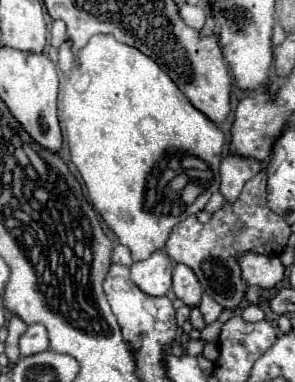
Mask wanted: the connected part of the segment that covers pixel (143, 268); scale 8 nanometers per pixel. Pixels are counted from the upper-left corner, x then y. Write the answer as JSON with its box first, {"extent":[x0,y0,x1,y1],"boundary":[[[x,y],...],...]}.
{"extent":[131,250,173,296],"boundary":[[[157,250],[147,260],[133,262],[131,266],[131,280],[151,296],[165,296],[171,288],[171,272],[173,262],[167,252]]]}

